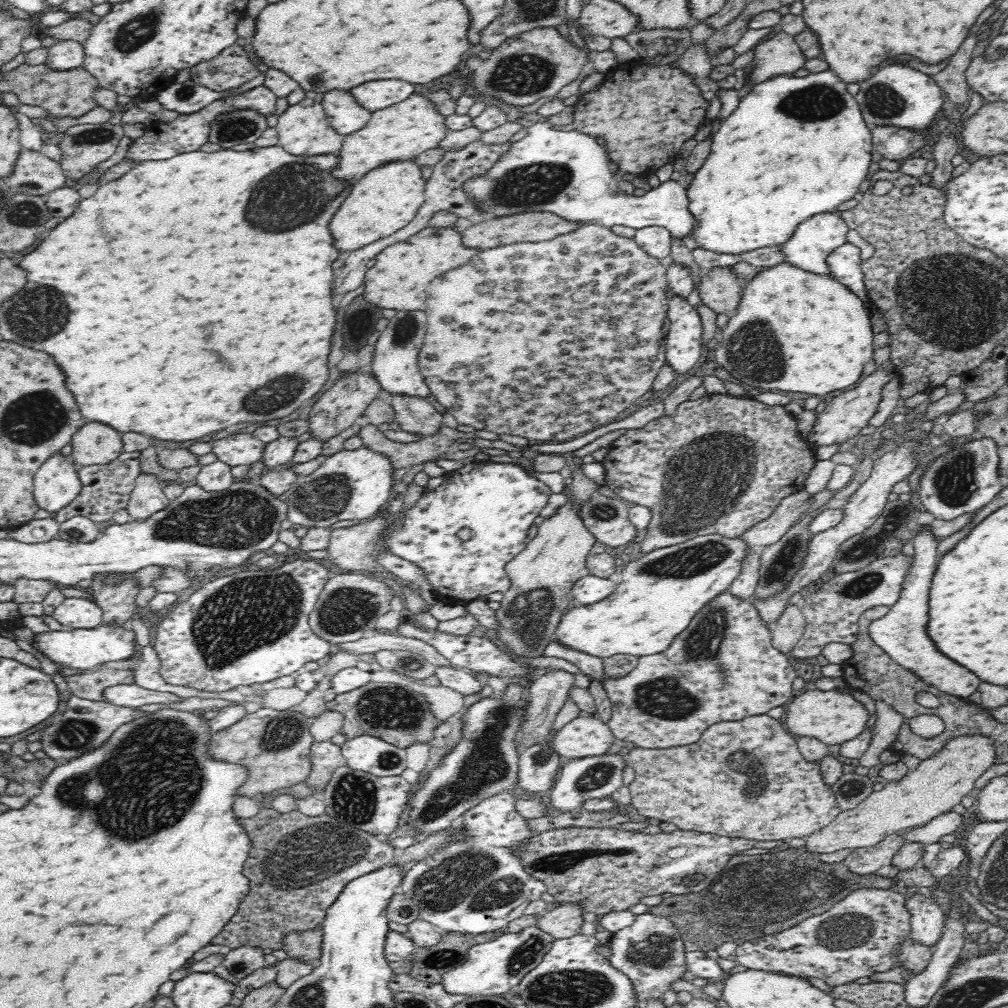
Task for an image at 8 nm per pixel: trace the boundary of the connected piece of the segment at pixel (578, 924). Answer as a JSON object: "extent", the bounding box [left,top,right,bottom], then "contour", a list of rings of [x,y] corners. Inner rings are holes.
{"extent":[537,903,585,940],"contour":[[[582,903],[560,905],[542,914],[537,920],[537,926],[540,931],[548,933],[555,940],[568,939],[581,933],[585,922],[582,913],[584,913]]]}

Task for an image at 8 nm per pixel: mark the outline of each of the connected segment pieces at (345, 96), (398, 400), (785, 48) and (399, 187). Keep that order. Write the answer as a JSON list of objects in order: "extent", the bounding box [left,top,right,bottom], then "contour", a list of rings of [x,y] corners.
[{"extent":[321,92,372,137],"contour":[[[324,92],[321,105],[328,122],[344,137],[359,131],[371,119],[372,112],[362,108],[350,92]]]},{"extent":[386,395,445,437],"contour":[[[391,395],[386,397],[395,412],[394,422],[400,425],[400,429],[404,432],[413,432],[421,434],[423,437],[436,434],[442,427],[445,426],[443,414],[436,411],[426,399],[420,397],[412,397],[406,395]]]},{"extent":[749,32,807,84],"contour":[[[786,32],[772,33],[770,39],[766,42],[759,42],[753,49],[754,57],[750,63],[751,66],[751,79],[749,82],[752,84],[760,84],[768,78],[774,78],[778,75],[792,75],[796,70],[800,70],[805,65],[807,59],[804,53],[798,47],[793,35]]]},{"extent":[329,160,425,252],"contour":[[[394,160],[366,172],[362,179],[352,185],[347,196],[348,200],[344,200],[344,204],[340,206],[338,212],[334,214],[329,222],[330,234],[334,236],[334,246],[342,252],[352,252],[352,250],[358,250],[366,244],[382,240],[382,238],[398,232],[400,228],[408,226],[425,201],[424,191],[425,181],[422,173],[420,173],[420,166],[414,160]]]}]

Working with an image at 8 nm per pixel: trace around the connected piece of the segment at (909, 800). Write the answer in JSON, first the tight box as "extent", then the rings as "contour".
{"extent":[805,734,995,853],"contour":[[[964,734],[958,738],[950,738],[944,748],[940,748],[932,758],[922,760],[915,770],[909,770],[908,774],[900,780],[886,782],[886,786],[880,791],[870,793],[870,796],[856,806],[856,808],[841,811],[841,813],[830,823],[820,828],[810,836],[805,837],[805,847],[810,852],[825,853],[836,852],[842,848],[866,848],[878,844],[891,833],[907,828],[920,827],[932,818],[959,808],[959,803],[972,788],[974,782],[990,768],[995,762],[995,746],[989,736],[983,734]]]}

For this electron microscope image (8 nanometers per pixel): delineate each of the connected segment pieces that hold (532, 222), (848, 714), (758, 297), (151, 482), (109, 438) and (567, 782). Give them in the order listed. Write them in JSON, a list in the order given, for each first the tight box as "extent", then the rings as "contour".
[{"extent":[461,212,582,250],"contour":[[[520,212],[512,216],[498,216],[498,218],[487,218],[485,221],[472,225],[461,232],[461,243],[466,248],[477,248],[477,250],[488,250],[504,244],[516,242],[542,242],[552,240],[556,236],[576,230],[582,226],[581,222],[570,222],[552,212]]]},{"extent":[782,686,868,746],"contour":[[[809,686],[794,695],[785,706],[782,719],[792,735],[811,736],[828,746],[832,746],[832,744],[842,744],[862,734],[866,730],[868,716],[868,711],[866,711],[864,705],[856,701],[852,695],[839,693],[834,689],[822,691]]]},{"extent":[715,261,872,396],"contour":[[[786,261],[776,264],[775,266],[761,269],[752,280],[744,282],[743,295],[739,305],[737,306],[738,312],[734,314],[729,321],[722,328],[719,334],[719,342],[715,347],[715,363],[718,363],[723,368],[723,373],[731,375],[733,380],[738,383],[744,383],[744,386],[752,386],[752,389],[761,389],[764,391],[781,390],[793,394],[806,393],[816,396],[827,396],[829,393],[836,390],[848,390],[858,385],[862,374],[864,364],[872,359],[872,324],[870,323],[871,311],[864,304],[864,301],[850,291],[848,287],[840,281],[836,281],[832,274],[819,275],[808,272],[786,263]]]},{"extent":[127,474,169,521],"contour":[[[141,474],[135,480],[127,510],[132,521],[146,521],[168,506],[169,498],[163,493],[162,482],[153,474]]]},{"extent":[71,422,124,465],"contour":[[[88,422],[71,438],[74,464],[102,465],[113,462],[124,452],[121,433],[101,423]]]},{"extent":[547,754,626,814],"contour":[[[604,754],[570,759],[560,770],[560,776],[554,781],[554,788],[547,797],[548,805],[554,808],[554,814],[578,811],[590,798],[607,798],[623,785],[623,770],[626,766],[623,756]]]}]

